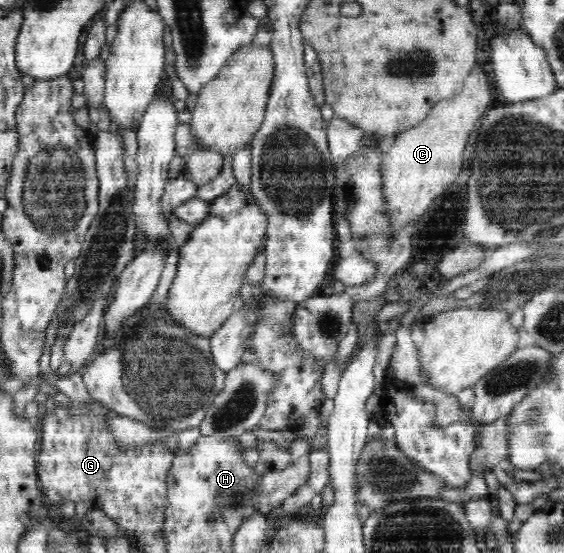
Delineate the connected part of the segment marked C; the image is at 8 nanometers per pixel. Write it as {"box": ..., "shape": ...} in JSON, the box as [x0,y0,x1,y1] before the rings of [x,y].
{"box":[380,63,494,232],"shape":[[[476,63],[464,79],[460,92],[436,102],[420,124],[401,132],[394,144],[385,150],[380,164],[381,194],[384,196],[384,214],[390,216],[394,232],[420,218],[434,198],[454,184],[462,172],[462,152],[466,142],[490,104],[494,102],[486,71]]]}

